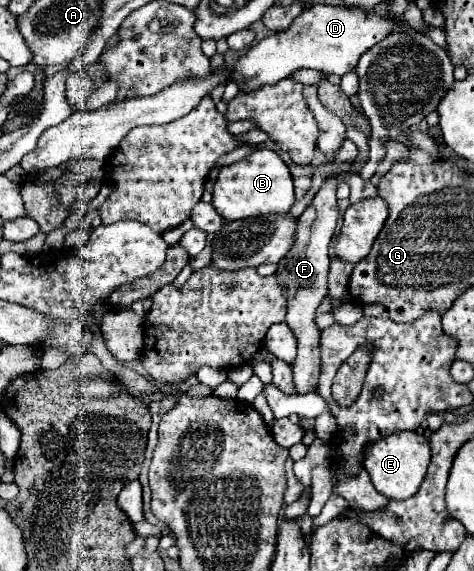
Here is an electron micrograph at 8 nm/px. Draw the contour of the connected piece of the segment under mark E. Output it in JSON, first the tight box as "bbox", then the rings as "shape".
{"bbox":[364,431,430,501],"shape":[[[400,431],[400,433],[388,435],[368,445],[366,457],[364,457],[364,469],[368,471],[376,491],[396,501],[404,501],[404,499],[410,499],[410,495],[416,495],[428,471],[428,463],[430,463],[430,443],[422,433],[416,433],[416,431]]]}

